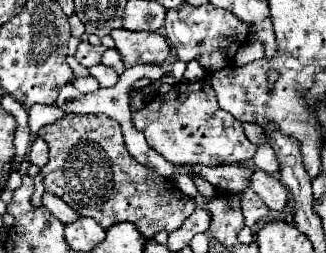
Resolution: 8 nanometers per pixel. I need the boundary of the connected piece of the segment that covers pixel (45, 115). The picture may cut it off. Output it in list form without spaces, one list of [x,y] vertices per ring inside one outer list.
[[[55,104],[53,106],[33,106],[29,108],[29,128],[33,134],[39,132],[41,126],[47,126],[47,124],[53,124],[57,122],[65,112],[61,112],[61,108],[57,108]]]

